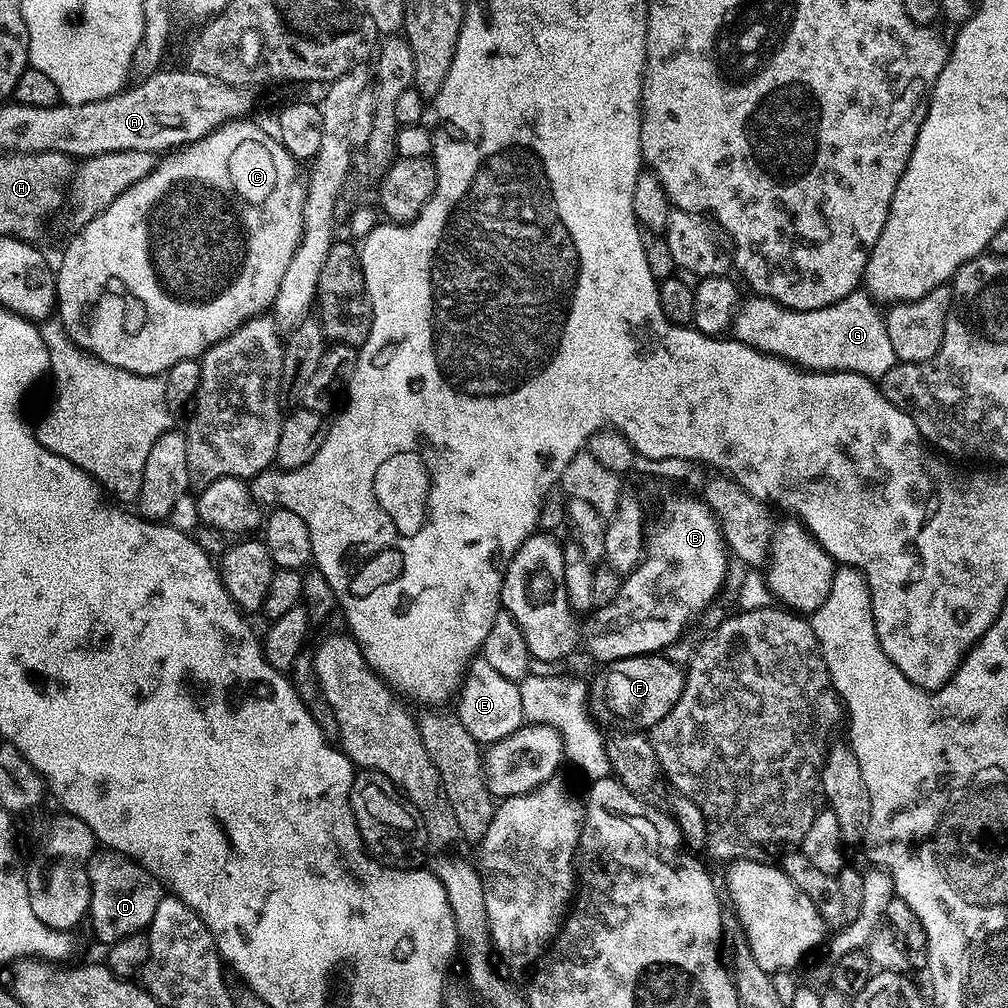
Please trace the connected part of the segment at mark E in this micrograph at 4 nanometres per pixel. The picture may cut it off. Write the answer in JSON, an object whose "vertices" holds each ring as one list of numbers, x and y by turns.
{"vertices":[[483,658,473,659,458,689,460,705,454,710,455,715,462,726,481,745,493,744,495,740,501,740,514,734,514,730,518,730,525,723,519,688,517,681,502,678,502,674,498,674,498,670,490,666,490,662,486,662]]}

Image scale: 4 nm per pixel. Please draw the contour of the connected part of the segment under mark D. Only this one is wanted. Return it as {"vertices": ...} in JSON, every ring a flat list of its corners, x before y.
{"vertices":[[97,850,88,860,88,877,90,878,90,906,87,919,92,920,92,932,104,946,118,942,135,932,144,932,148,923,154,918,154,910,158,910,158,902,166,898,166,889,153,872,146,870,138,860,131,860,121,852]]}

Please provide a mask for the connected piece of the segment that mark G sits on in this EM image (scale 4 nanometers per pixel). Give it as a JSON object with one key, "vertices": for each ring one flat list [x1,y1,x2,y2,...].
{"vertices":[[867,291,851,292,846,298,818,310,784,308,763,296,753,295,737,307,730,332,743,344,787,360,801,370,814,372,856,372,876,382,898,363,887,334,885,317]]}

